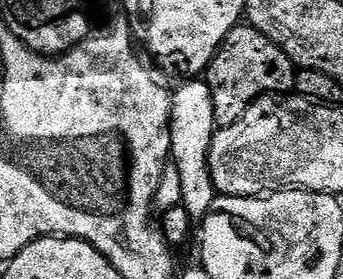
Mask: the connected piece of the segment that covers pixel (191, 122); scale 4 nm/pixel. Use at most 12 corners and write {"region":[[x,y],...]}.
{"region":[[207,80],[171,94],[171,160],[180,204],[203,219],[218,196],[210,143],[218,128]]}

